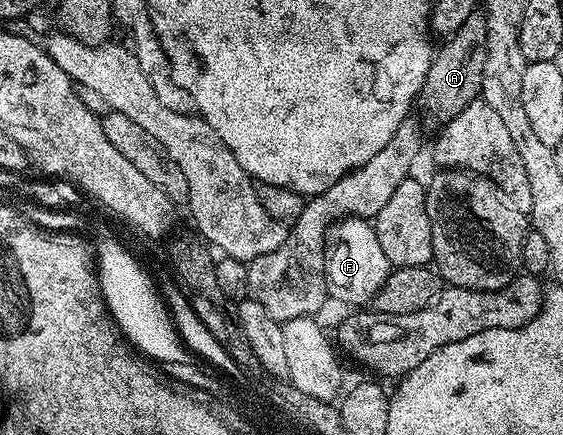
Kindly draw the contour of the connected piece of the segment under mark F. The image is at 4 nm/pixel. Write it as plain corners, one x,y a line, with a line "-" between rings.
342,218
329,227
325,240
325,285
330,299
365,304
377,295
387,280
391,267
373,231
372,221
364,218

